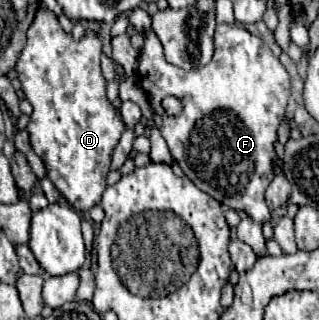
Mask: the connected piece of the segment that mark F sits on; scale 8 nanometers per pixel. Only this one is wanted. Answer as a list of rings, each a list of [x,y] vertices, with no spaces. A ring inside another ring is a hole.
[[[233,23],[233,25],[217,25],[213,59],[211,59],[205,67],[185,71],[185,69],[181,69],[181,67],[175,67],[175,65],[167,63],[167,61],[165,61],[165,55],[163,55],[163,47],[161,47],[157,35],[155,35],[153,31],[145,31],[145,45],[143,45],[141,57],[139,57],[139,85],[141,85],[141,89],[147,93],[147,97],[151,99],[151,105],[153,105],[153,107],[157,109],[157,113],[161,115],[161,119],[163,119],[161,135],[163,135],[163,139],[167,141],[173,159],[179,163],[179,167],[185,171],[185,175],[187,175],[201,191],[205,191],[207,195],[211,195],[211,197],[217,199],[219,203],[223,203],[223,205],[227,205],[227,207],[231,207],[231,209],[243,209],[253,221],[257,221],[257,223],[261,223],[261,225],[267,223],[267,221],[271,219],[271,209],[267,207],[263,195],[265,195],[267,185],[269,185],[271,179],[273,179],[273,157],[275,157],[275,147],[273,147],[273,143],[277,141],[277,127],[279,127],[279,123],[285,119],[285,107],[287,107],[287,101],[289,101],[289,95],[291,95],[291,91],[289,91],[289,73],[287,73],[285,67],[279,63],[279,59],[269,51],[269,47],[267,47],[259,37],[251,35],[247,29],[243,29],[243,27],[237,25],[237,23]],[[169,95],[173,95],[173,97],[177,97],[177,99],[181,101],[183,109],[181,109],[179,115],[167,115],[165,109],[161,107],[161,101],[163,101],[165,97],[169,97]]]

